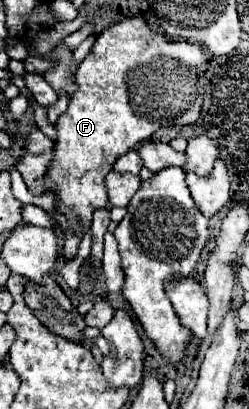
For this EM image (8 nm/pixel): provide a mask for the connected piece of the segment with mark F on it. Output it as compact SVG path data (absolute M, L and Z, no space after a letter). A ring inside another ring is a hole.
M142 16L124 18L108 26L94 42L90 54L80 62L76 72L78 90L70 106L56 124L58 142L54 160L46 174L46 184L56 196L58 210L68 218L82 238L82 224L92 222L96 208L108 206L104 176L112 162L152 138L162 126L190 126L202 116L206 94L202 86L208 58L200 44L170 40L148 28ZM60 198L60 200L58 200Z

